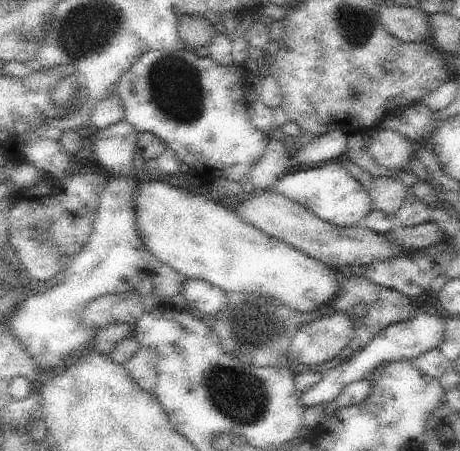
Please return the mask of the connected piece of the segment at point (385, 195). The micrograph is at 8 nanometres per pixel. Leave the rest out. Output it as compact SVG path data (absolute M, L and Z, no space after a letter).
M400 174L397 177L375 177L374 188L370 193L374 209L395 216L409 195L407 191L409 191L409 187L403 183Z

